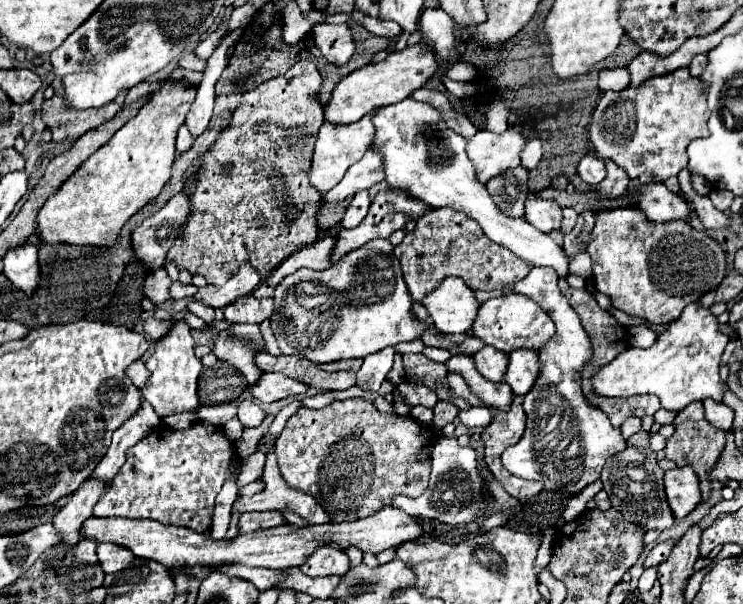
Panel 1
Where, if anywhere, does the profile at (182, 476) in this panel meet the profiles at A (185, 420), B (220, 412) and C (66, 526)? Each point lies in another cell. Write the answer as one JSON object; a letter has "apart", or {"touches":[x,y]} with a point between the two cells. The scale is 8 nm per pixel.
{"A":{"touches":[177,428]},"B":{"touches":[208,423]},"C":{"touches":[98,499]}}

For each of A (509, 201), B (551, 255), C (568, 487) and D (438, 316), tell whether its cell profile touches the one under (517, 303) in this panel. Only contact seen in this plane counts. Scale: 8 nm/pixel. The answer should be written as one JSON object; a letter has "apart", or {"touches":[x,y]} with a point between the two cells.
{"A":"apart","B":"apart","C":{"touches":[543,309]},"D":{"touches":[475,316]}}

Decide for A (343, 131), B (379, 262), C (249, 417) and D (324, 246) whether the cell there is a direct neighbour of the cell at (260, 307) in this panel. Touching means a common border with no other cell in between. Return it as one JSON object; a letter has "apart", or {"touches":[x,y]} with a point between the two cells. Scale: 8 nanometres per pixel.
{"A":"apart","B":{"touches":[273,308]},"C":"apart","D":{"touches":[262,297]}}

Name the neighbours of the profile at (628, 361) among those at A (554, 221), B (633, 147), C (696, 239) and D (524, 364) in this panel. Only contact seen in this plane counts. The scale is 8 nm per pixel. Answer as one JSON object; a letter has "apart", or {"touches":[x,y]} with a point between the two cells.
{"A":"apart","B":"apart","C":{"touches":[682,310]},"D":"apart"}

